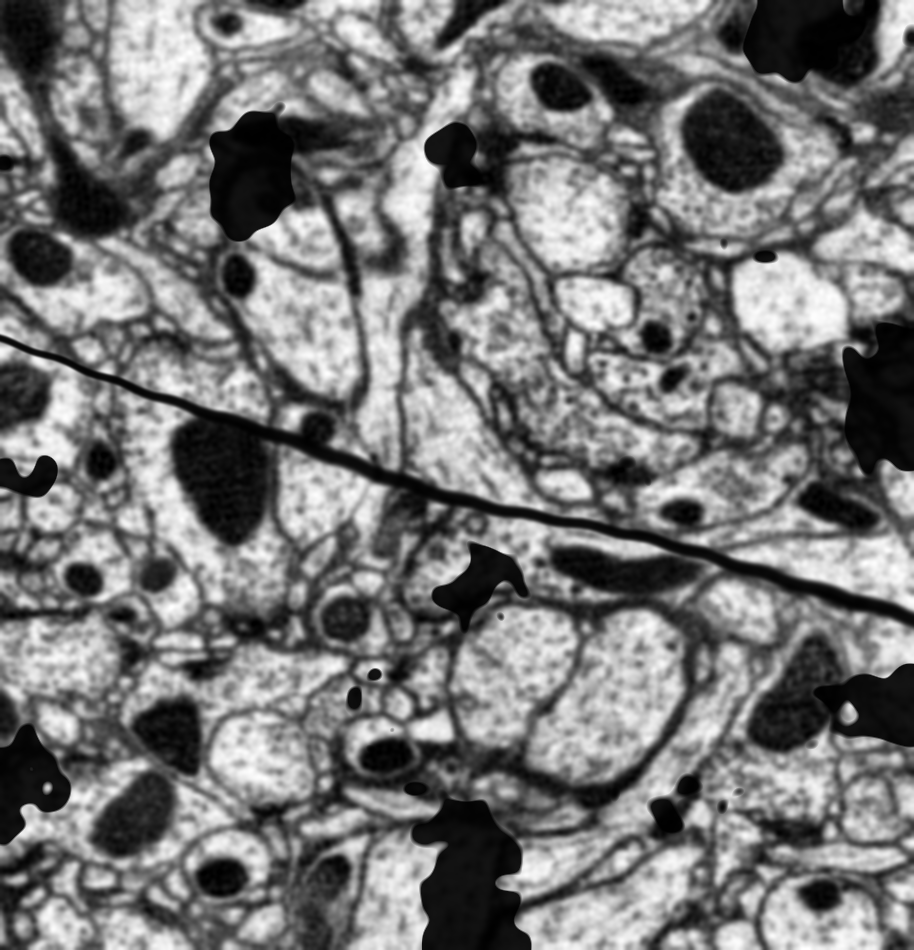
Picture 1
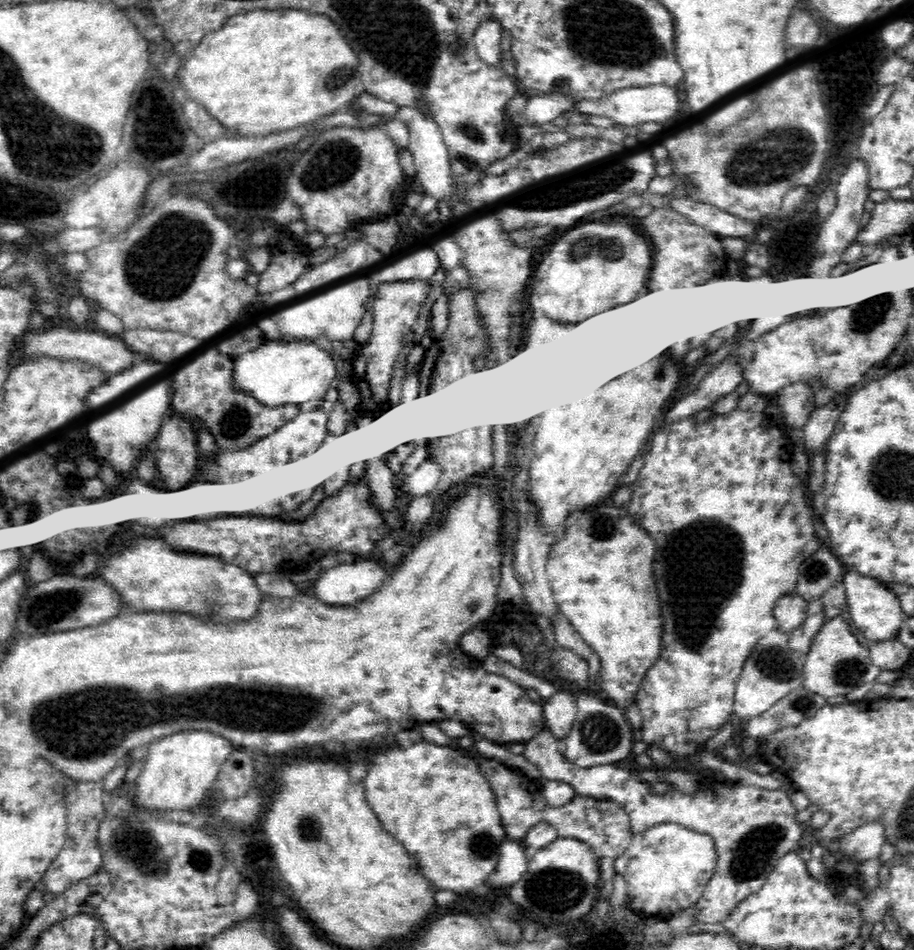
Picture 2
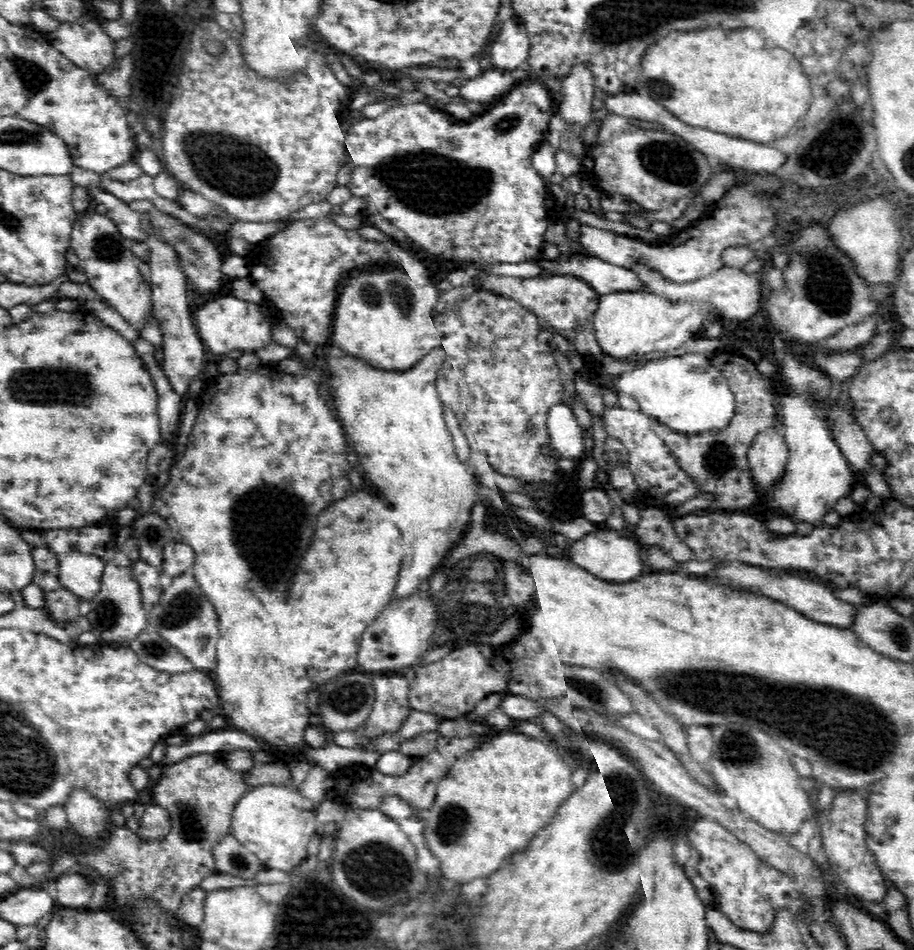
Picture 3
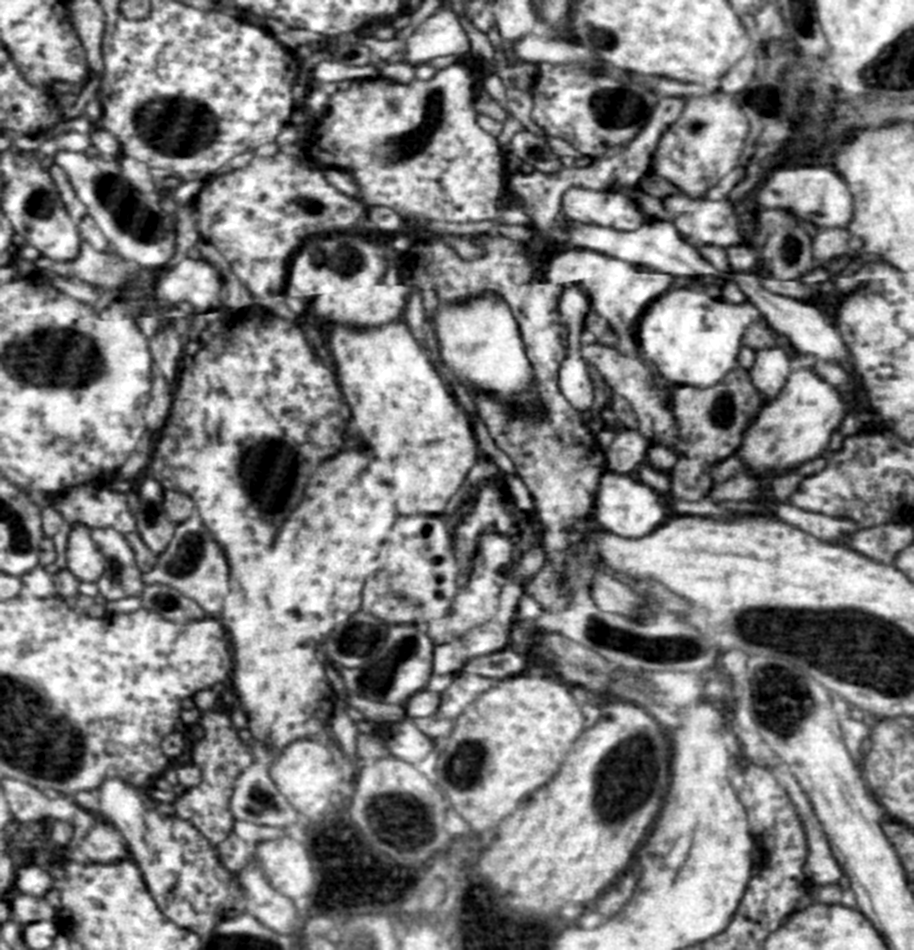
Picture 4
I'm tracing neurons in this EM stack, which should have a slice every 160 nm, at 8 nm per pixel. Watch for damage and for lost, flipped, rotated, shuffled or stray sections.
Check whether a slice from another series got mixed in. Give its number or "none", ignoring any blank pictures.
none

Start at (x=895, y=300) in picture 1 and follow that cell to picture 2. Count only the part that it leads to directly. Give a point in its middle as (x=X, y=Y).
(x=44, y=407)

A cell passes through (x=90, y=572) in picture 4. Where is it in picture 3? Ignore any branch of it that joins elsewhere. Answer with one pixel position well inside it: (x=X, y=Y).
(x=82, y=575)

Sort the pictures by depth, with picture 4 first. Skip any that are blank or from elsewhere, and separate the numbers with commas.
4, 3, 2, 1

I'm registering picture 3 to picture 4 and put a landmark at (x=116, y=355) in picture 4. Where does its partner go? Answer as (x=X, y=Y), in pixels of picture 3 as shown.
(x=129, y=393)

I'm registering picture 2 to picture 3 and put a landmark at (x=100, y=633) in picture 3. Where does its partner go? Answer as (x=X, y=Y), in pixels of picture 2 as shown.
(x=856, y=688)

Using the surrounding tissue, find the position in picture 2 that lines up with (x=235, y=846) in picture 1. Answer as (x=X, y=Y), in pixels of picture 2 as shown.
(x=704, y=947)

